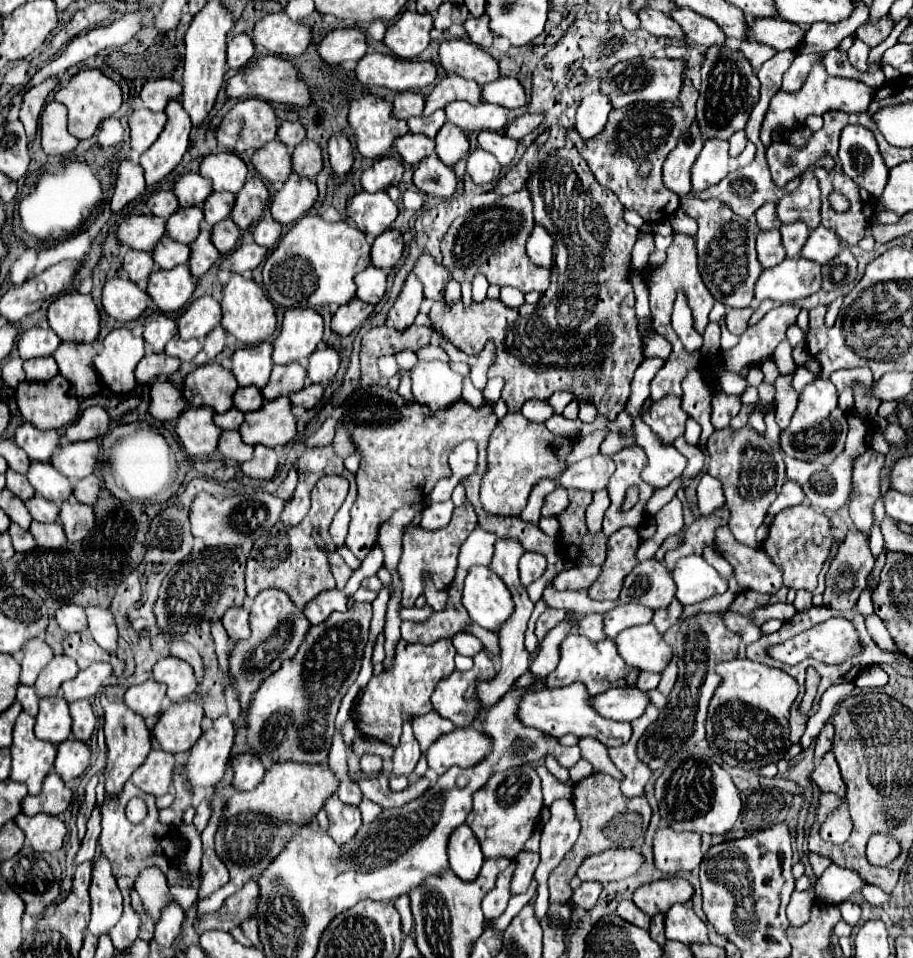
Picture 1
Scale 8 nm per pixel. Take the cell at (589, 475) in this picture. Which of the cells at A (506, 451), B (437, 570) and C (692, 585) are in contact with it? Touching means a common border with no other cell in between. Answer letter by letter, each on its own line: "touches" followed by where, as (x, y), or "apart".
A: touches (561, 474)
B: apart
C: apart

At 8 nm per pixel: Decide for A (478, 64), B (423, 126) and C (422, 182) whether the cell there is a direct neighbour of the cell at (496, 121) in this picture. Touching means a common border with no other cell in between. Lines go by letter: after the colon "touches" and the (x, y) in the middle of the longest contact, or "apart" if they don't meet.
A: apart
B: touches (445, 114)
C: apart

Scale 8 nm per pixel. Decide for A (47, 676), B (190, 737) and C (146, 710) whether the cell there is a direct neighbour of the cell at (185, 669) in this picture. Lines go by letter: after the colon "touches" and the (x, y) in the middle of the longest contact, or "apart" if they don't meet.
A: apart
B: touches (177, 701)
C: touches (163, 685)

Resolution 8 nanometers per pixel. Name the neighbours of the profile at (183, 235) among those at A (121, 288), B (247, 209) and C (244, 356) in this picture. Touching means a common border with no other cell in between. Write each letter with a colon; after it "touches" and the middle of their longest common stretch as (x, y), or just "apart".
A: apart
B: apart
C: apart

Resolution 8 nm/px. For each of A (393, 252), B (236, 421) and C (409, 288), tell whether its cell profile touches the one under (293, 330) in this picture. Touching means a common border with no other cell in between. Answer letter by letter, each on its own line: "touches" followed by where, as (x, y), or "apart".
A: apart
B: apart
C: apart

